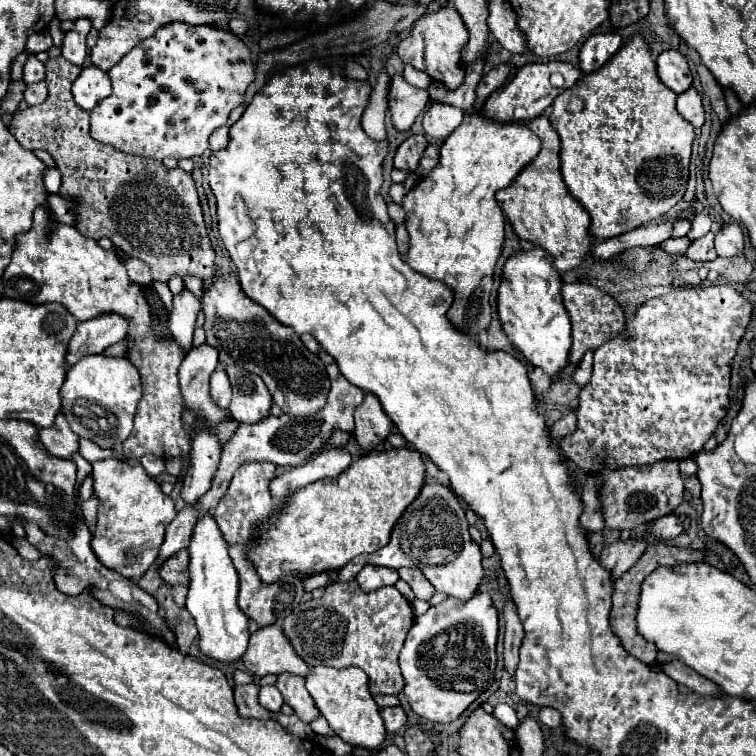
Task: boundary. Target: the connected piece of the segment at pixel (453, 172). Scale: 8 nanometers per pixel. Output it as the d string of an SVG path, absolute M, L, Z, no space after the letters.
M476 61L470 67L466 67L464 81L454 91L446 91L446 87L434 87L434 85L428 87L428 93L434 101L450 103L458 109L468 111L470 115L444 141L444 145L440 149L440 163L426 177L422 177L420 183L414 189L410 189L402 201L402 207L406 211L404 227L410 237L410 249L408 249L408 255L404 257L404 261L420 275L426 275L428 279L450 285L450 289L454 291L454 303L448 311L448 319L458 331L462 331L464 335L470 335L470 337L478 337L480 331L486 331L490 327L492 309L490 309L488 299L490 299L490 291L492 291L494 265L500 257L500 249L502 249L502 241L504 241L504 215L494 199L494 193L498 189L508 187L514 181L514 177L520 173L520 169L526 163L530 163L536 157L536 153L540 151L540 139L524 123L502 125L502 123L482 119L474 111L474 103L476 103L474 85L478 85L480 77L482 77L482 61Z

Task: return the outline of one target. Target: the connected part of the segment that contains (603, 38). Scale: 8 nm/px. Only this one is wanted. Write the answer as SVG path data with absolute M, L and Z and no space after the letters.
M616 33L588 37L578 53L582 73L592 73L600 69L618 51L620 45L622 45L622 37Z

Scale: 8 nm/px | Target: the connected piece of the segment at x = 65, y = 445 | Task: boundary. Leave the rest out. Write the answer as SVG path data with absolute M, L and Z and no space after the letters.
M62 413L56 417L52 427L40 429L40 441L54 457L64 457L64 459L78 453L80 447L80 437L74 435L74 431L70 431L70 425L66 423L66 417Z

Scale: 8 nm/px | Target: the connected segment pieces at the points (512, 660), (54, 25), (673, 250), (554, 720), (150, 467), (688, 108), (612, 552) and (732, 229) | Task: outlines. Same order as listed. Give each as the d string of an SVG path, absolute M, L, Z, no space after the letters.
M506 597L504 601L504 621L506 621L506 635L504 635L504 661L510 673L516 671L518 665L518 649L524 639L524 627L516 615L516 605L512 599Z
M54 17L54 19L50 21L48 31L50 31L52 39L54 39L54 45L60 47L60 45L62 45L62 39L64 39L64 31L62 31L62 27L60 27L60 19L58 19L58 17Z
M688 237L666 239L666 241L662 243L662 251L664 251L668 257L682 257L688 247L690 247L690 239L688 239Z
M542 707L540 709L540 715L538 719L544 723L544 725L562 725L562 715L558 715L558 711L554 711L554 707Z
M146 455L146 457L142 457L140 463L142 463L142 467L146 469L146 473L152 475L152 477L158 475L160 471L164 471L164 461L158 459L158 457L154 457L154 455Z
M690 87L688 91L684 91L684 93L678 95L676 109L678 109L678 113L680 113L686 121L690 121L696 129L700 129L700 127L704 125L702 101L700 101L700 95L696 93L694 87Z
M628 539L628 541L616 541L608 547L604 547L604 551L600 553L598 561L604 569L610 571L612 579L620 579L622 573L626 573L636 561L638 557L644 553L646 549L646 541L644 539Z
M733 222L720 229L716 235L718 257L734 257L744 253L744 233L738 223Z

